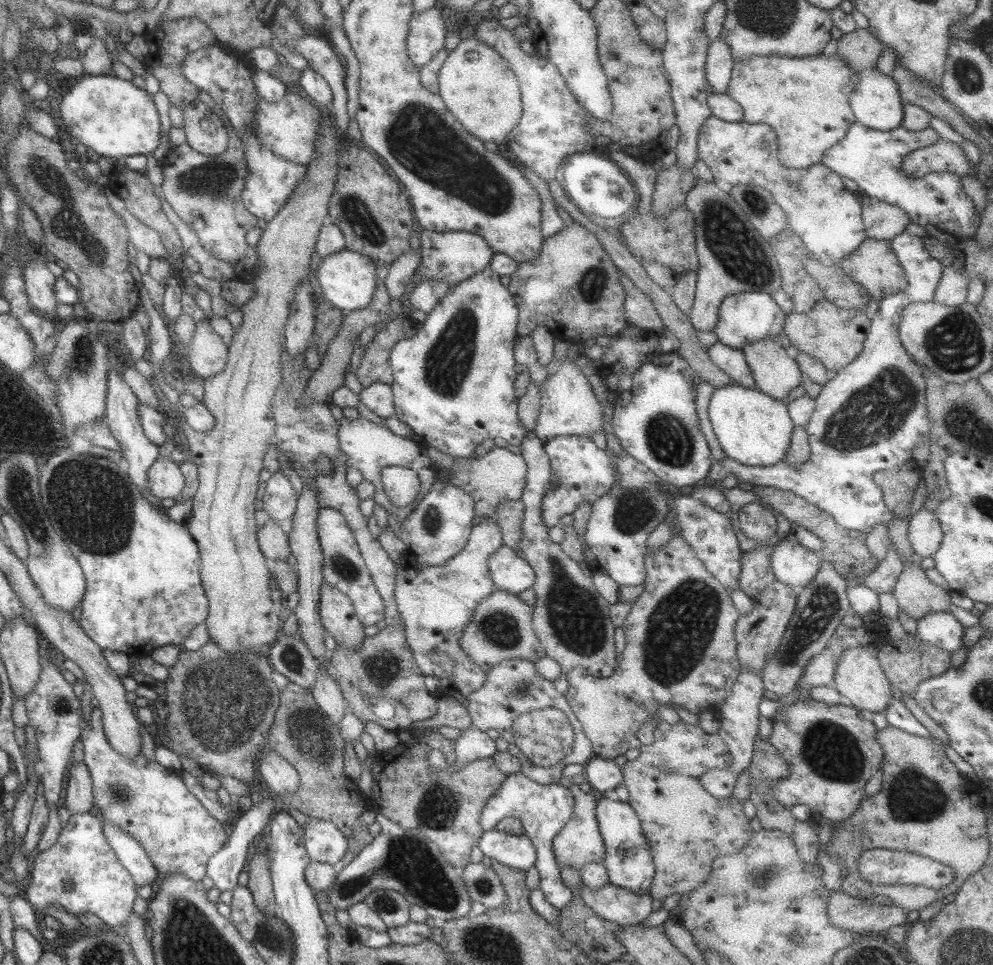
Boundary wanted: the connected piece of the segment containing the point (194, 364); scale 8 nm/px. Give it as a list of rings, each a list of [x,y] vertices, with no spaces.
[[[207,318],[196,322],[193,337],[186,347],[189,367],[197,376],[213,376],[225,369],[227,347],[213,331]]]

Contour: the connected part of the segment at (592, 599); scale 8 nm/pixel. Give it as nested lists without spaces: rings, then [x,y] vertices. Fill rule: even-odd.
[[[527,431],[521,444],[520,455],[524,458],[529,473],[520,500],[523,502],[523,520],[518,553],[533,569],[535,580],[531,586],[536,601],[532,606],[532,629],[546,650],[544,656],[559,664],[559,677],[553,680],[553,687],[565,694],[569,688],[566,674],[573,667],[583,667],[590,675],[605,678],[616,667],[614,627],[609,618],[609,602],[595,589],[591,577],[585,576],[579,563],[572,560],[547,538],[548,528],[541,523],[541,499],[550,490],[550,462],[543,443],[532,431]]]

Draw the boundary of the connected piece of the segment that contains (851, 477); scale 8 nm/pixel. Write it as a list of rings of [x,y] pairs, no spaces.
[[[899,234],[891,239],[890,246],[904,271],[906,288],[881,298],[875,314],[870,317],[869,330],[866,332],[861,353],[841,370],[830,375],[828,382],[821,385],[819,394],[814,398],[814,409],[809,422],[804,426],[810,448],[809,458],[799,467],[791,467],[785,462],[768,467],[745,466],[730,458],[713,461],[710,472],[700,484],[722,481],[733,474],[739,485],[750,487],[759,485],[791,492],[807,500],[817,508],[827,512],[841,527],[865,534],[877,523],[889,523],[893,513],[885,506],[878,484],[872,480],[875,471],[894,469],[913,458],[912,448],[929,438],[929,412],[927,412],[925,378],[918,363],[911,360],[898,340],[897,328],[903,307],[909,303],[933,300],[943,266],[924,249],[921,237]]]

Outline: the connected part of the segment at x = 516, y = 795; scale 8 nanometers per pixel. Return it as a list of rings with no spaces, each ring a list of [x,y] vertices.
[[[520,773],[507,775],[505,780],[497,788],[481,809],[479,825],[481,830],[489,832],[495,830],[497,822],[505,817],[517,818],[535,849],[535,862],[539,876],[537,887],[543,892],[545,900],[557,909],[563,909],[571,902],[571,891],[559,878],[559,868],[555,863],[552,841],[561,831],[561,828],[570,820],[574,800],[570,790],[561,786],[558,782],[551,784],[539,784]]]

